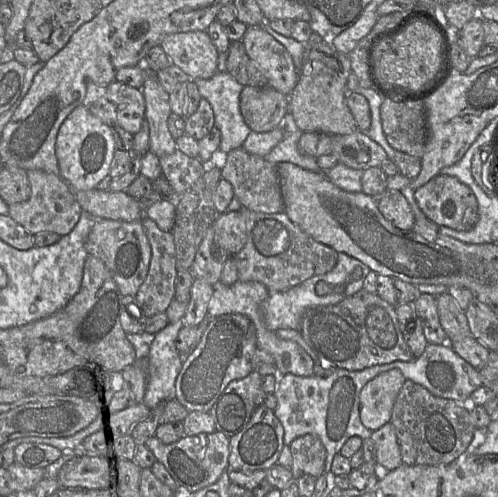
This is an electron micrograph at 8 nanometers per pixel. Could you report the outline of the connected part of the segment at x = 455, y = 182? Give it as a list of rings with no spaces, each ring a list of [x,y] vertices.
[[[437,175],[425,185],[414,191],[418,207],[425,216],[438,226],[456,231],[469,231],[479,220],[478,201],[473,191],[457,178],[449,175]]]

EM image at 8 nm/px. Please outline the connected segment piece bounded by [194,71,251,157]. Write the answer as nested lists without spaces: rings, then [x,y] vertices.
[[[218,71],[209,79],[195,79],[202,98],[206,99],[213,110],[215,127],[221,133],[219,146],[219,157],[226,155],[229,151],[242,148],[251,129],[246,124],[240,109],[240,94],[244,86],[227,72]]]

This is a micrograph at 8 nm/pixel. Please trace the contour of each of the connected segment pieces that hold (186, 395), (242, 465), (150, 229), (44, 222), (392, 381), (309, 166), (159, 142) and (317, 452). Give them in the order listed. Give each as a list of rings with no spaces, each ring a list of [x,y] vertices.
[[[242,314],[210,317],[197,346],[188,354],[175,382],[173,397],[190,411],[209,412],[226,386],[235,379],[246,377],[254,368],[252,357],[257,349],[256,332],[251,320]]]
[[[264,404],[253,413],[249,422],[229,438],[228,468],[231,470],[267,470],[277,464],[283,449],[284,428],[274,412]]]
[[[143,216],[141,223],[151,247],[147,276],[135,298],[146,317],[165,312],[175,295],[177,276],[175,245],[171,232],[164,232]]]
[[[29,170],[27,173],[31,194],[26,201],[9,205],[9,216],[33,235],[54,232],[64,236],[70,233],[83,212],[74,190],[60,175],[42,170]]]
[[[399,369],[378,374],[360,392],[359,414],[362,424],[375,431],[390,422],[393,405],[406,378]]]
[[[289,112],[285,115],[281,128],[284,132],[283,139],[263,158],[276,165],[287,162],[308,171],[322,173],[317,158],[299,152],[298,141],[304,132],[298,129]]]
[[[149,70],[141,91],[145,99],[145,120],[149,125],[149,151],[158,158],[170,155],[177,146],[168,128],[168,118],[172,113],[169,93],[158,81],[156,73]]]
[[[305,434],[295,438],[290,446],[294,480],[302,476],[318,478],[325,473],[326,449],[320,438]]]

